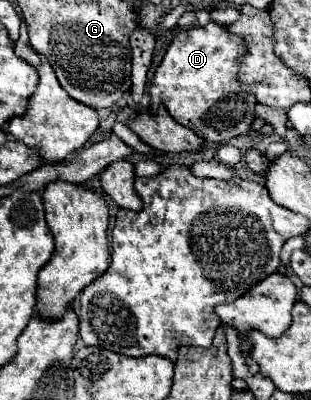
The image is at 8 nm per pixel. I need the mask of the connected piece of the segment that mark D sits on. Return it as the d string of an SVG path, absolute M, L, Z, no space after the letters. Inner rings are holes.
M210 22L204 28L182 30L170 44L162 64L150 82L150 110L166 106L168 114L182 126L188 126L206 142L228 142L250 130L254 120L254 96L238 86L238 58L244 42L228 34L224 26Z

